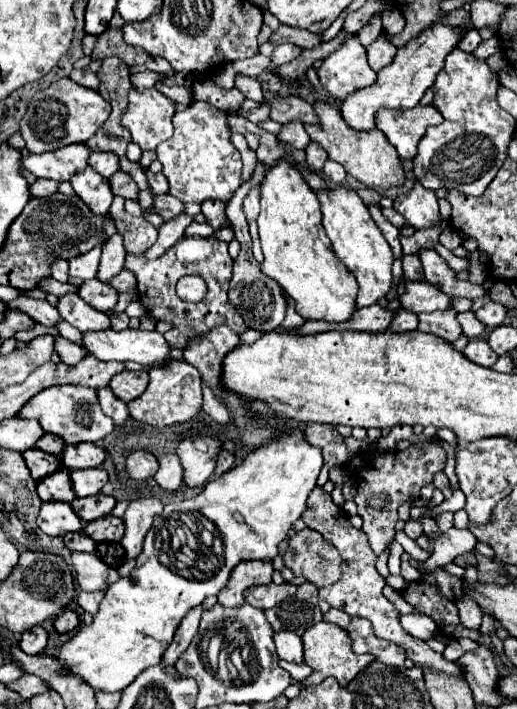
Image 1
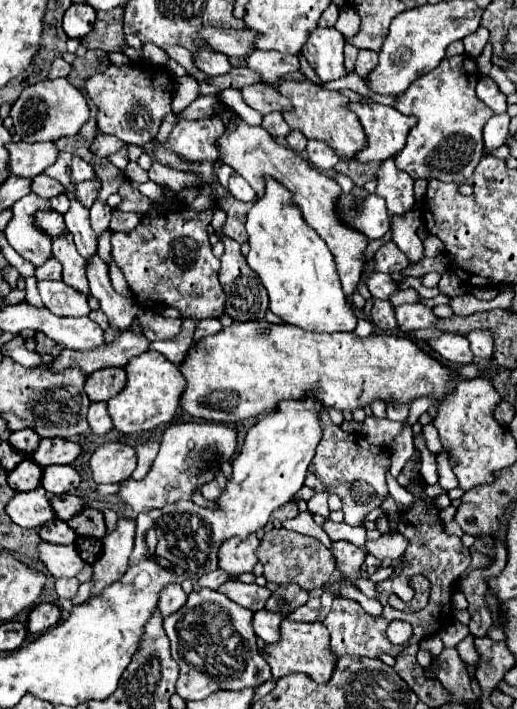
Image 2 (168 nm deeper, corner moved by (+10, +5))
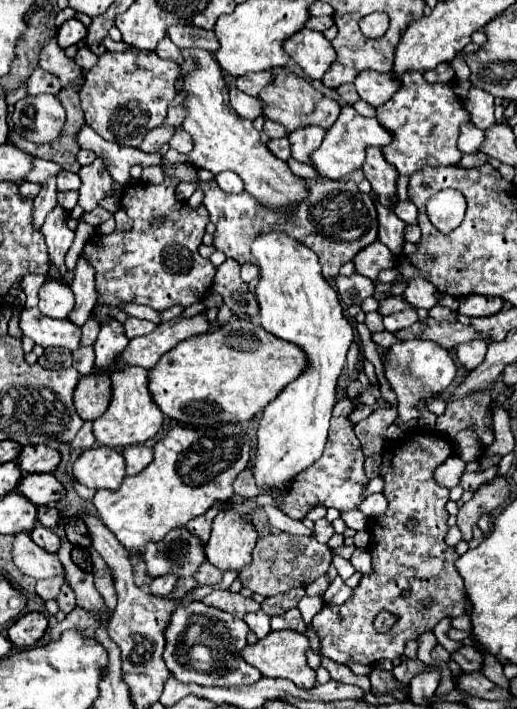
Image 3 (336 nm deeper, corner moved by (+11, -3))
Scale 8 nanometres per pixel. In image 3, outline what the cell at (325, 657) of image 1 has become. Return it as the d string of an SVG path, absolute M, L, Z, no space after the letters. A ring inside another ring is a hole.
M279 630L279 632L269 632L265 638L257 640L255 644L247 644L241 650L241 658L247 664L255 666L267 678L285 678L285 680L291 680L295 686L311 688L315 686L315 672L307 666L307 658L305 658L307 648L309 648L309 642L303 634L291 632L291 630Z

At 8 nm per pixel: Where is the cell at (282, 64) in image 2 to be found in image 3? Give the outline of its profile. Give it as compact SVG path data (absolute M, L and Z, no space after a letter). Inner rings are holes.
M257 72L257 74L245 74L237 78L237 88L249 96L259 96L259 92L269 84L271 72Z

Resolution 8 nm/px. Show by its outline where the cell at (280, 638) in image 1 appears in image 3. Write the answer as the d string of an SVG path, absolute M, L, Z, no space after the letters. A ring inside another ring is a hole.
M259 610L259 612L253 612L253 614L245 614L243 618L247 622L247 626L257 634L257 638L265 638L271 630L269 630L269 616Z

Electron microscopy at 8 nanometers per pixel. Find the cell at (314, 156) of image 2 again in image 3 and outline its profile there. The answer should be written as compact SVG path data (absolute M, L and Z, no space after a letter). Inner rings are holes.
M305 126L303 130L293 130L289 134L293 158L299 162L309 162L309 154L321 146L323 136L325 128L321 126Z

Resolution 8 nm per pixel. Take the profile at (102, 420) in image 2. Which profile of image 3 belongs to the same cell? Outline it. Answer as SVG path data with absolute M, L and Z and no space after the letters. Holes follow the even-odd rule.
M85 422L81 426L81 430L77 432L75 440L69 442L69 448L73 448L73 450L87 450L91 446L95 446L95 436L91 432L91 422Z

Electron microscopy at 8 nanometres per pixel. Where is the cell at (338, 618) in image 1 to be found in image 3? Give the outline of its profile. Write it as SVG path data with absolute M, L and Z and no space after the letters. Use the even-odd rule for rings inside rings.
M297 608L287 610L281 616L271 618L271 630L295 630L295 632L305 632L305 624L301 620L301 612Z

